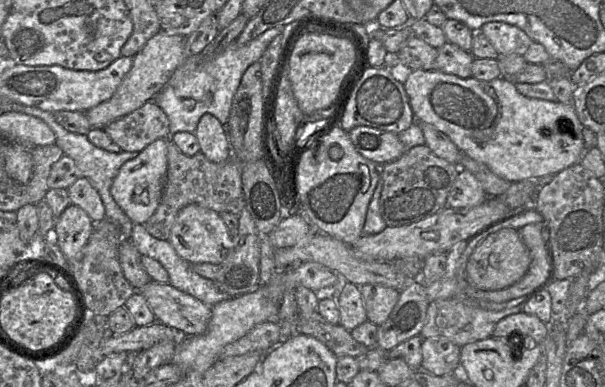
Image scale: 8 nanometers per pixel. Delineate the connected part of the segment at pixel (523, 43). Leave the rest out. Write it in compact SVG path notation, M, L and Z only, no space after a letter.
M504 22L486 23L480 32L490 41L499 55L523 56L533 43L523 30Z

